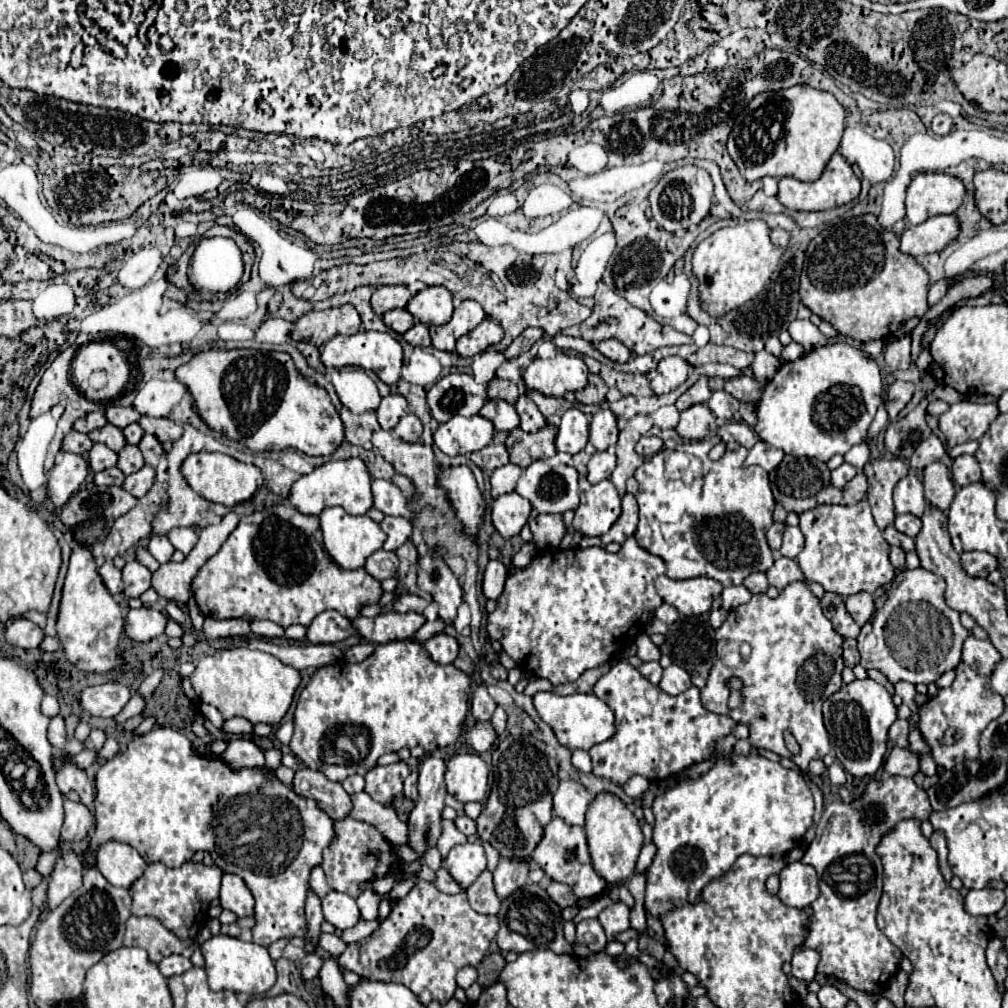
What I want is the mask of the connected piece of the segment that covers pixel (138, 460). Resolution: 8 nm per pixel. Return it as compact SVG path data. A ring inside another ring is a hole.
M127 444L127 446L119 452L117 468L119 468L123 474L133 474L133 472L141 470L143 466L145 466L145 462L143 462L143 454L141 454L139 446Z

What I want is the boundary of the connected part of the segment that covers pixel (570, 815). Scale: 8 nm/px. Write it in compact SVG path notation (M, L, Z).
M561 780L559 788L553 794L553 812L563 818L567 824L583 826L585 810L593 796L577 780Z

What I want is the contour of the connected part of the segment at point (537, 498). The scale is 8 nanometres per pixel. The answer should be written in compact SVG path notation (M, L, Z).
M535 460L519 478L515 492L531 502L531 506L539 512L547 514L563 514L567 510L575 510L579 506L579 474L571 466L551 466L545 460Z

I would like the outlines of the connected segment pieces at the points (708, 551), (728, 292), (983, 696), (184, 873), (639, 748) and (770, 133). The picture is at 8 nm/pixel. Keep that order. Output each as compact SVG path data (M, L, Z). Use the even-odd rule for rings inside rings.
M713 436L695 444L693 442L683 444L685 452L697 456L703 462L703 476L695 478L691 484L667 478L665 456L669 450L651 456L635 472L635 480L639 482L639 492L635 494L639 504L639 528L635 532L635 540L639 542L641 548L659 556L665 562L667 576L673 580L707 576L719 580L723 586L733 586L741 584L743 578L751 572L767 572L773 564L773 554L765 540L765 530L773 524L773 508L775 508L775 498L771 494L767 472L761 470L759 466L745 466L747 448L743 448L737 442L725 444L725 454L721 460L717 462L709 460L707 454L719 440L721 440L719 436Z
M747 220L727 226L705 238L693 252L693 276L699 280L701 308L711 316L721 316L755 298L769 282L783 250L769 240L769 226L763 220Z
M963 662L955 668L955 674L957 676L949 688L941 688L937 698L921 706L921 720L919 720L919 730L927 740L927 744L931 746L935 762L947 770L965 758L979 756L979 744L977 744L979 734L987 728L991 720L999 718L1005 710L1003 698L989 690L987 676L981 676Z
M185 862L179 868L167 868L163 864L149 864L141 878L133 882L129 888L133 898L133 914L135 916L153 916L157 918L169 932L173 932L181 940L191 940L207 922L207 910L211 902L219 896L221 882L219 866L205 866L203 862Z
M619 660L597 680L595 696L615 712L617 732L611 740L589 750L593 774L609 778L615 784L625 784L633 774L649 780L665 780L679 770L707 760L713 754L715 740L731 734L735 728L729 716L719 716L703 708L695 686L679 696L669 696L659 686L655 686L655 698L649 696L649 692L653 692L653 684L625 660Z
M799 84L787 90L757 94L747 104L747 108L737 116L735 126L727 140L727 152L747 182L761 180L763 176L773 176L773 178L793 176L803 182L815 182L821 176L823 168L827 166L831 154L839 148L843 128L845 128L845 110L837 102L837 98L831 92L823 92L823 90L815 90L811 86Z

